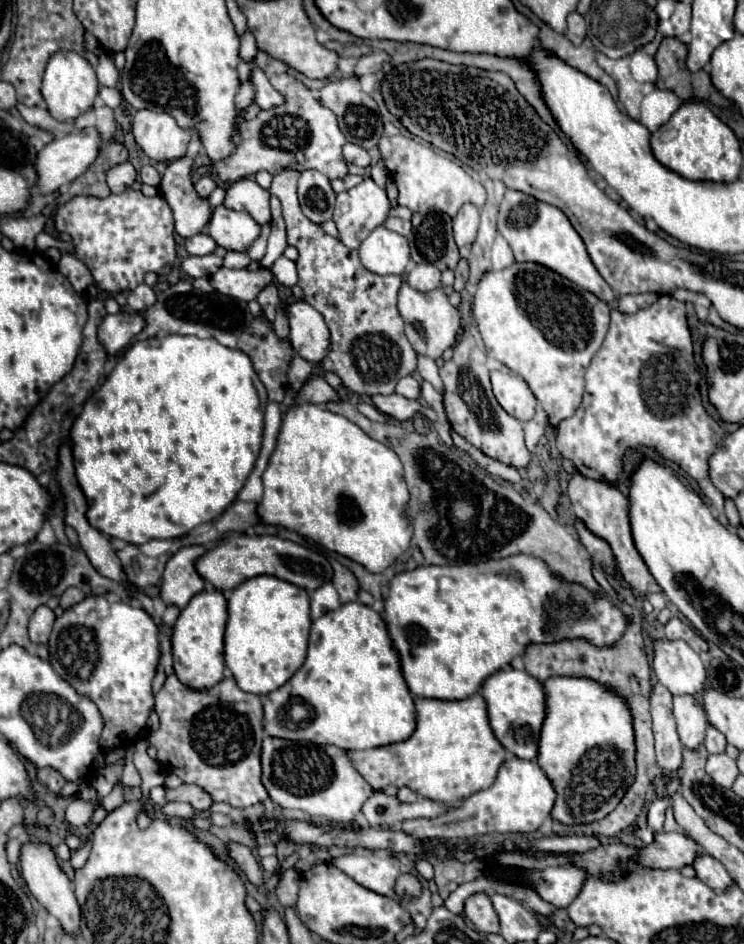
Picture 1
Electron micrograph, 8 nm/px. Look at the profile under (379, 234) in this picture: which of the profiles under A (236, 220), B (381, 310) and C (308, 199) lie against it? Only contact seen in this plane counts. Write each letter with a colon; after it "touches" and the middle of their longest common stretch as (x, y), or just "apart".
A: apart
B: touches (375, 272)
C: apart

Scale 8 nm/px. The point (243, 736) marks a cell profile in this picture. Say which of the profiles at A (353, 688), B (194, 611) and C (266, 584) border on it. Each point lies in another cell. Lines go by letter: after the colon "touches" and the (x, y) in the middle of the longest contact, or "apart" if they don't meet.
A: touches (263, 715)
B: touches (196, 688)
C: touches (241, 688)

